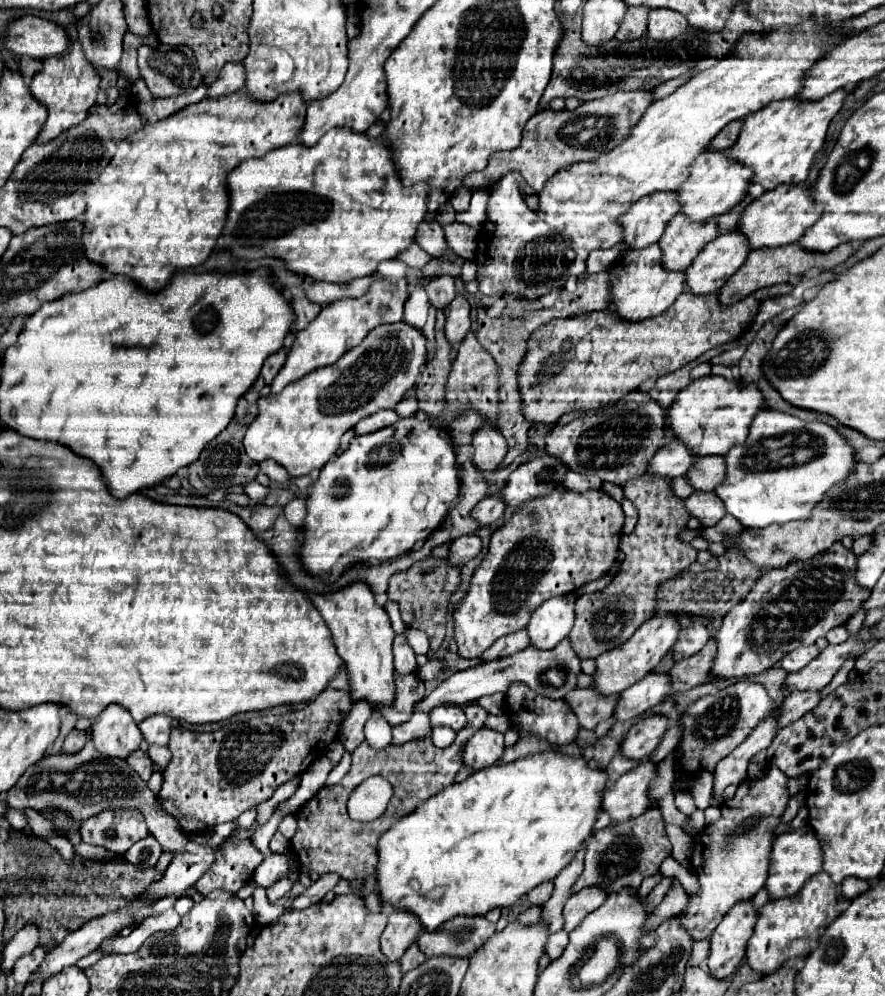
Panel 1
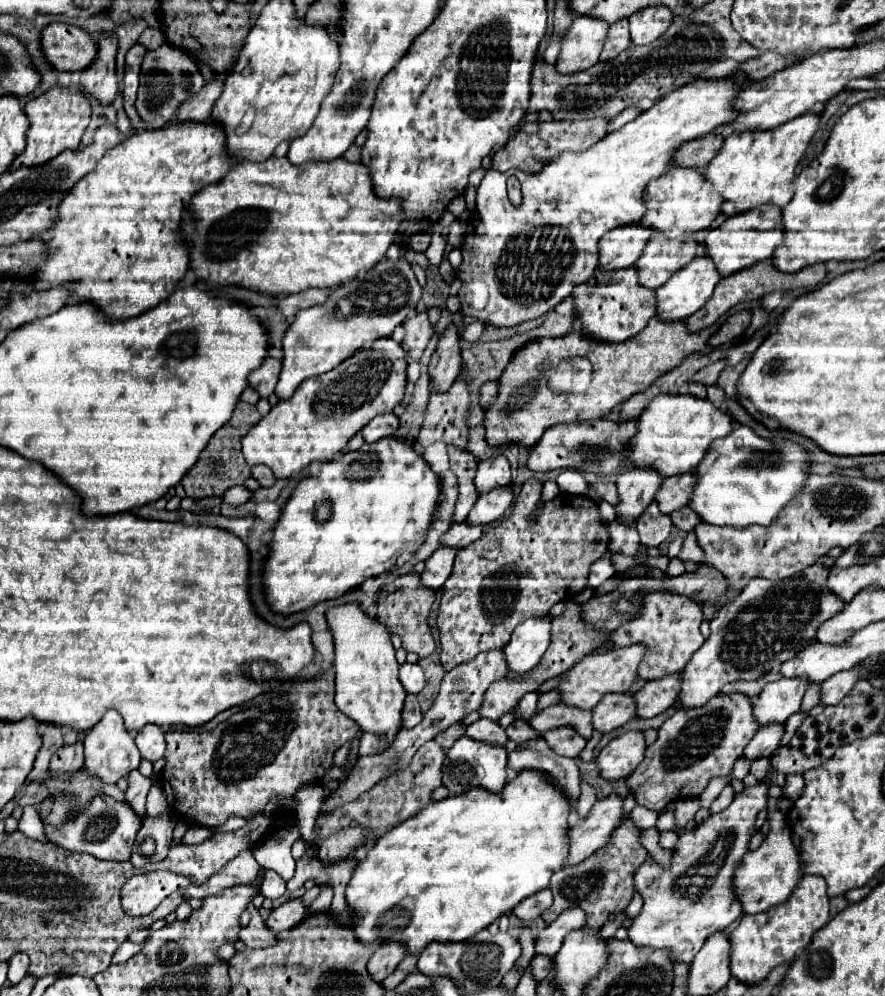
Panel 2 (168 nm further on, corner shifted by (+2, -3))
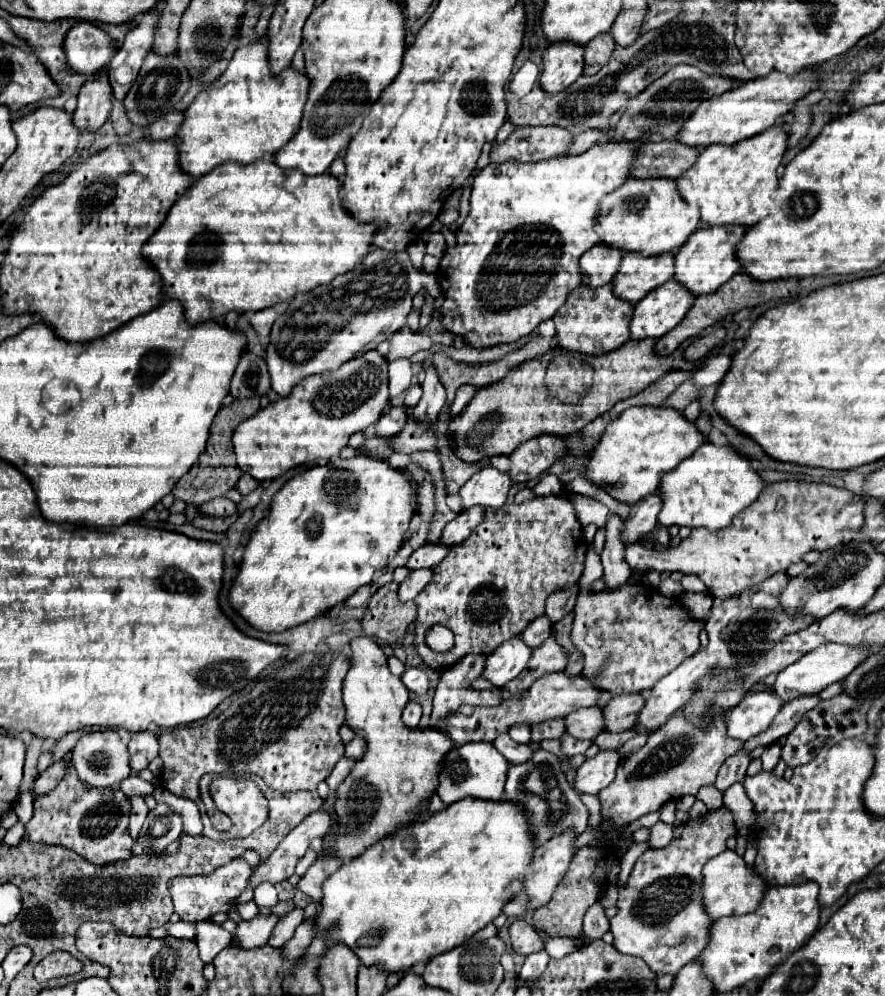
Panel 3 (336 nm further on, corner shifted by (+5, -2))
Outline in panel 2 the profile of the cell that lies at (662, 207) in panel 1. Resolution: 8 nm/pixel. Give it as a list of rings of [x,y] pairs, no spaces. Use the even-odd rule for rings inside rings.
[[[640,223],[610,229],[600,239],[600,267],[624,269],[634,265],[652,233],[654,229],[648,229],[646,225]]]

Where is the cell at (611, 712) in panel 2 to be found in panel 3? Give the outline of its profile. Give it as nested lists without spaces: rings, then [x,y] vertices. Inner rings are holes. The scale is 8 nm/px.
[[[597,706],[579,708],[577,712],[565,716],[565,732],[569,732],[573,738],[593,740],[601,730],[603,730],[603,714],[601,708]]]

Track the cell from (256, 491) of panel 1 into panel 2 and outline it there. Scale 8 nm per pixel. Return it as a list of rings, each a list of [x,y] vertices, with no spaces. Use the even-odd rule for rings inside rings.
[[[240,485],[240,487],[228,489],[228,491],[224,493],[224,501],[226,501],[226,503],[232,503],[232,505],[242,505],[242,503],[250,501],[252,495],[254,495],[254,493],[252,493],[250,489],[246,489],[244,485]]]

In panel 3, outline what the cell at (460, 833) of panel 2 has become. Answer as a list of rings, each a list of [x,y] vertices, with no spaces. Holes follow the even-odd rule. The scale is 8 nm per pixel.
[[[465,798],[449,808],[431,814],[429,818],[415,822],[411,828],[403,828],[397,834],[389,836],[387,840],[377,842],[369,850],[363,852],[363,856],[345,862],[333,876],[329,876],[323,884],[323,900],[321,900],[321,914],[315,918],[315,930],[333,930],[337,928],[341,934],[341,942],[349,946],[363,966],[377,966],[379,970],[393,974],[393,972],[405,972],[415,964],[427,964],[433,956],[439,956],[441,952],[449,952],[451,948],[461,946],[465,940],[469,940],[477,930],[485,928],[493,918],[501,914],[503,904],[523,888],[523,874],[531,868],[531,858],[533,858],[533,836],[529,834],[529,822],[525,820],[525,812],[517,804],[509,804],[505,800],[501,802],[485,802],[485,800],[475,800],[475,798]]]

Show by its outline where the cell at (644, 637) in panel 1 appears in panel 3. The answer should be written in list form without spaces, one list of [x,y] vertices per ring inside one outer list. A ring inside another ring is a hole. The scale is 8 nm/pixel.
[[[553,672],[545,674],[539,680],[535,680],[525,694],[509,696],[501,706],[495,708],[477,708],[477,706],[461,706],[453,716],[447,716],[441,732],[445,732],[455,746],[467,744],[467,742],[493,742],[501,732],[507,732],[515,724],[541,724],[551,718],[565,718],[569,712],[575,712],[577,708],[593,706],[601,690],[591,686],[589,680],[581,676],[567,676],[565,672]]]

